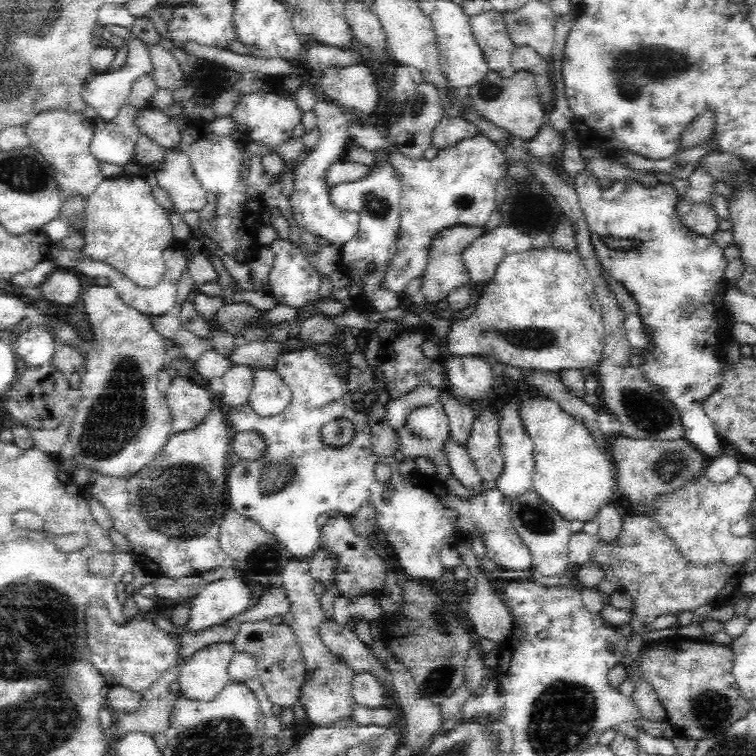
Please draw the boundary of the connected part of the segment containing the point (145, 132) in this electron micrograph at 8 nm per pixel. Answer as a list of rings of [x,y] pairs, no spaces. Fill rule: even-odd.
[[[144,110],[144,114],[140,114],[136,122],[140,126],[142,136],[152,138],[166,150],[174,150],[182,144],[182,134],[176,122],[172,122],[172,118],[160,110]]]

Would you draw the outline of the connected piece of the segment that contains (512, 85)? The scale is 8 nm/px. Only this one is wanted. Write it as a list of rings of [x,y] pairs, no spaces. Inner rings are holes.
[[[488,70],[486,78],[482,78],[476,86],[466,88],[470,94],[470,106],[476,114],[490,120],[494,126],[510,132],[514,138],[532,140],[540,132],[540,128],[546,124],[546,108],[540,104],[536,78],[530,72],[518,72],[512,78],[502,78],[498,72]]]

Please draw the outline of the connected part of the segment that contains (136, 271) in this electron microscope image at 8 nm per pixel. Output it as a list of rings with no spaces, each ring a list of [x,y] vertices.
[[[124,174],[122,178],[106,178],[88,196],[84,218],[86,218],[86,230],[84,230],[86,242],[84,242],[84,248],[78,250],[78,252],[82,252],[84,258],[112,266],[114,270],[122,272],[126,278],[130,278],[140,288],[156,288],[162,282],[162,278],[166,274],[164,250],[168,250],[168,246],[176,244],[172,216],[156,202],[152,186],[142,176]]]

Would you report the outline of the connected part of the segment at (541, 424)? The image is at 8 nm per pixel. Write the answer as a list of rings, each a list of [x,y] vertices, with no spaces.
[[[526,396],[520,406],[520,418],[534,444],[534,492],[568,522],[596,522],[600,510],[614,500],[618,486],[616,466],[604,456],[606,450],[600,448],[598,440],[594,440],[582,422],[564,412],[554,400]]]

